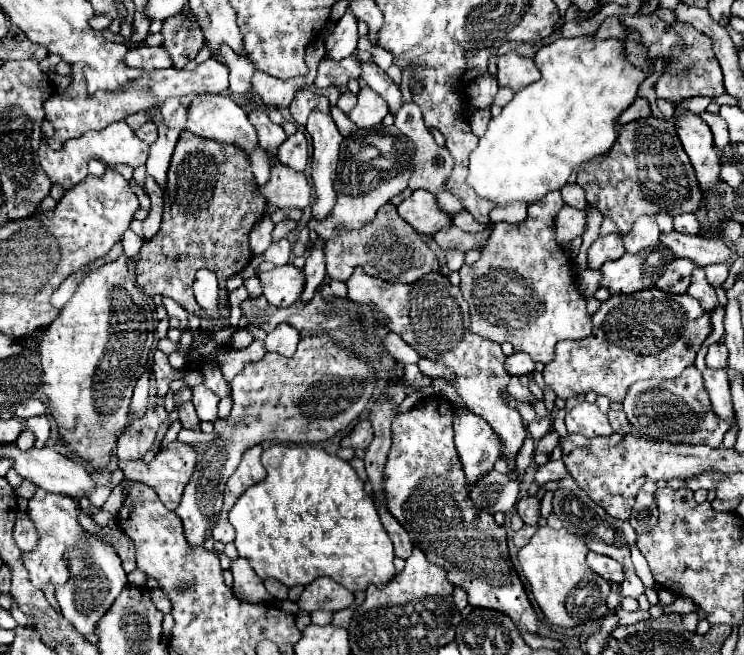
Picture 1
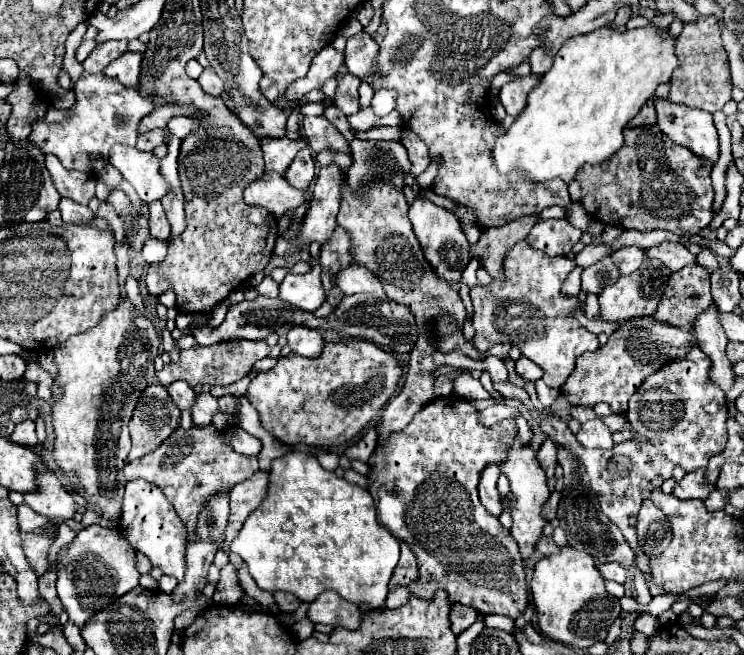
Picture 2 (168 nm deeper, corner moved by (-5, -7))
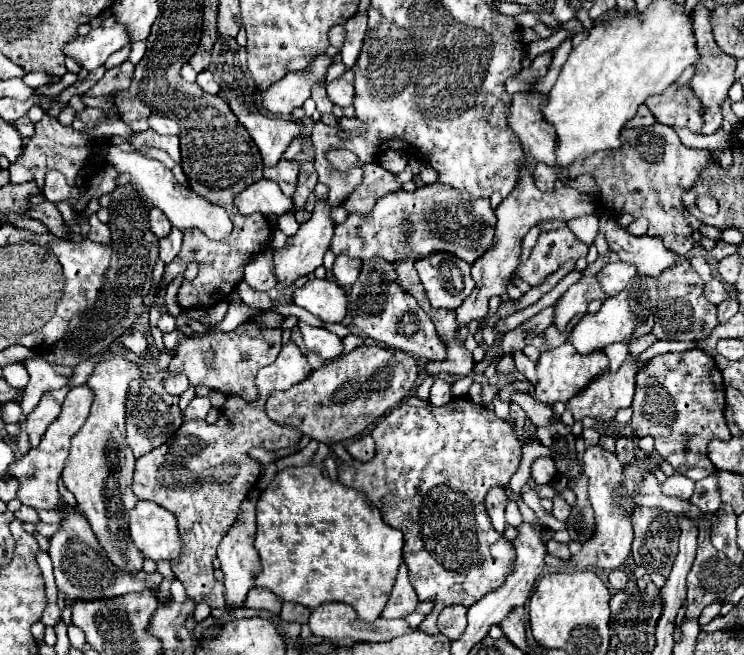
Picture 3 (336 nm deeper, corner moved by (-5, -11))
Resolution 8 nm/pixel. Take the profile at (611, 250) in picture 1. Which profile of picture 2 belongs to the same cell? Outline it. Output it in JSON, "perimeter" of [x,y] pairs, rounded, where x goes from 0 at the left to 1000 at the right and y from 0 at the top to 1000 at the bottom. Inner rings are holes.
{"perimeter":[[[812,394],[782,415],[782,446],[788,449],[806,449],[815,437],[828,434],[828,406],[823,403],[823,394]]]}

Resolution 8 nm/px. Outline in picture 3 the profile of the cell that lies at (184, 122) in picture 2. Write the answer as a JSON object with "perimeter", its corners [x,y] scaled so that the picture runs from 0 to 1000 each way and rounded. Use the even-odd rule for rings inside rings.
{"perimeter":[[[202,177],[199,183],[202,195],[210,198],[212,205],[226,205],[226,208],[242,208],[242,195],[234,183],[228,180],[220,180],[220,177]]]}

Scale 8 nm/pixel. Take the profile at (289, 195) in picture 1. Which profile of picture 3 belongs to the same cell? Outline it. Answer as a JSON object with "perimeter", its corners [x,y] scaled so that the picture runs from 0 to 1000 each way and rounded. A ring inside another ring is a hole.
{"perimeter":[[[347,275],[344,281],[333,284],[323,299],[317,299],[315,311],[320,315],[323,327],[333,330],[341,324],[349,324],[355,330],[376,330],[395,318],[392,302],[382,299],[376,293],[376,284],[366,275]]]}

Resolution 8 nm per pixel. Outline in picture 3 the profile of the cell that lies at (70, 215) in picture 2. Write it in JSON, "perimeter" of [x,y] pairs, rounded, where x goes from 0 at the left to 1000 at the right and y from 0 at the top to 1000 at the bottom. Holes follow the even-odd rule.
{"perimeter":[[[129,327],[121,330],[121,357],[118,357],[118,363],[126,366],[126,369],[140,369],[140,373],[148,369],[148,351],[145,351],[142,342],[137,342],[132,336]]]}

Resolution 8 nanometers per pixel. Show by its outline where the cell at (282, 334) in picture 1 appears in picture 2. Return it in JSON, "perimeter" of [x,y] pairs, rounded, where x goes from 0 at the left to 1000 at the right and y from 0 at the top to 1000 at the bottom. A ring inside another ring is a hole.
{"perimeter":[[[395,498],[387,507],[387,528],[392,537],[411,544],[411,547],[427,547],[433,540],[438,519],[435,513],[414,498]]]}

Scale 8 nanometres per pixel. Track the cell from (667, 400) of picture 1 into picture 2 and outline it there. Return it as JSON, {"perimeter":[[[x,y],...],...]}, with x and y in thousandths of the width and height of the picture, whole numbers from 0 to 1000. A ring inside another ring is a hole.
{"perimeter":[[[933,525],[922,544],[901,550],[892,562],[871,574],[841,626],[841,641],[852,666],[860,672],[868,669],[898,702],[917,711],[919,721],[949,715],[952,702],[976,681],[976,608],[957,586],[954,559],[952,544]]]}

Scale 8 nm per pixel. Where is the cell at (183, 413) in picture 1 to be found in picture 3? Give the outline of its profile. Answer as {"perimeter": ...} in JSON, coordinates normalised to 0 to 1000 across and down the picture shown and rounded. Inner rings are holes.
{"perimeter":[[[226,574],[220,580],[220,592],[226,602],[231,605],[245,605],[250,595],[253,595],[253,577],[250,574]]]}

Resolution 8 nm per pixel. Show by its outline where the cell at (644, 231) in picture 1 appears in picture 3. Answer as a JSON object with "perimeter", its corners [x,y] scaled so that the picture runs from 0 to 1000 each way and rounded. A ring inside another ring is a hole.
{"perimeter":[[[825,400],[825,403],[815,403],[804,421],[806,421],[806,434],[815,446],[815,452],[828,452],[831,446],[836,446],[844,434],[844,427],[855,418],[855,409],[849,409],[849,403],[839,403],[839,400]]]}

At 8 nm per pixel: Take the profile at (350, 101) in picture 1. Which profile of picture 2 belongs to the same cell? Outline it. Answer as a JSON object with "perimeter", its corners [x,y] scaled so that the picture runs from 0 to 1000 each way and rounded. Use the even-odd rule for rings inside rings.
{"perimeter":[[[470,110],[462,113],[460,122],[454,125],[452,147],[449,147],[449,159],[452,159],[465,177],[484,168],[484,159],[481,159],[481,131],[484,131],[481,116],[473,116]]]}

